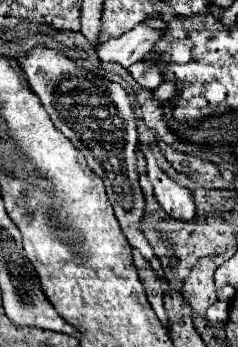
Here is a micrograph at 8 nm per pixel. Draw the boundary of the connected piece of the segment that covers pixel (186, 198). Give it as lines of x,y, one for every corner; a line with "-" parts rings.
147,150
145,158
147,158
147,176
155,188
155,198
159,200
163,210
177,220
185,222
195,220
195,204
191,192
161,172
151,150

